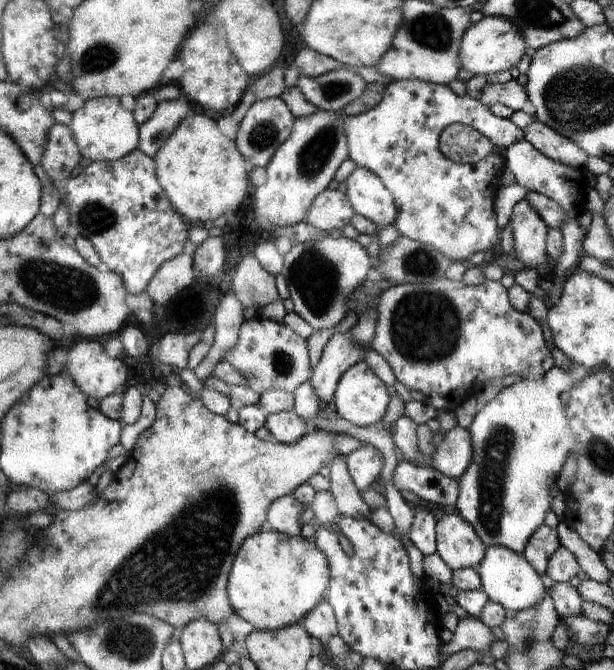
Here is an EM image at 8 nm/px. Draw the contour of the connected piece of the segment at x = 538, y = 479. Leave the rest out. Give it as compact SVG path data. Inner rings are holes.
M523 379L504 388L494 399L480 406L466 430L470 435L472 460L457 480L459 493L456 508L459 515L468 521L486 548L504 545L523 554L532 533L544 525L544 516L550 509L552 496L558 490L556 479L576 444L563 404L542 380Z

